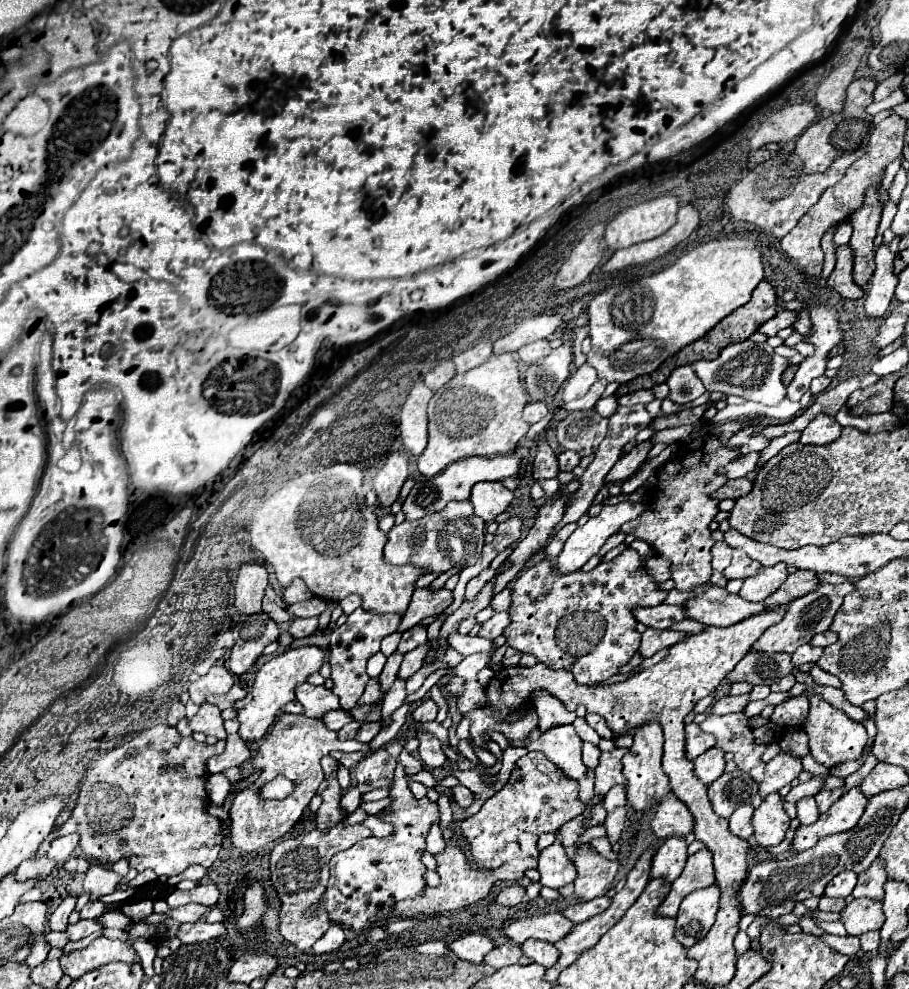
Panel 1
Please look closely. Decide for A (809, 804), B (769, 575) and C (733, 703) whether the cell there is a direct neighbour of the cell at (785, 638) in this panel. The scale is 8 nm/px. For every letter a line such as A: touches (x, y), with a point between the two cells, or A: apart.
A: apart
B: apart
C: apart

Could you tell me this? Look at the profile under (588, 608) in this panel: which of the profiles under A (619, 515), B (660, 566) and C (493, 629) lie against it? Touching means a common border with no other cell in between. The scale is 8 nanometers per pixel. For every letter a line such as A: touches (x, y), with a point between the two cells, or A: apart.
A: touches (563, 573)
B: touches (650, 574)
C: touches (508, 624)

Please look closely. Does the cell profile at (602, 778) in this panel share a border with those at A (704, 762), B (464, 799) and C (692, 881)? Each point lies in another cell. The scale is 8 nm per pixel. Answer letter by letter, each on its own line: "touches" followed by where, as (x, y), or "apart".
A: apart
B: apart
C: apart

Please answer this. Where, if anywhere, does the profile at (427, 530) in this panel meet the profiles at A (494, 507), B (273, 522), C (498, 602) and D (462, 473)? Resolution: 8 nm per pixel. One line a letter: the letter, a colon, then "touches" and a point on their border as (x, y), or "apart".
A: touches (477, 515)
B: touches (399, 564)
C: apart
D: touches (437, 511)

